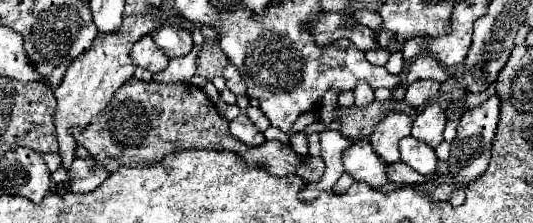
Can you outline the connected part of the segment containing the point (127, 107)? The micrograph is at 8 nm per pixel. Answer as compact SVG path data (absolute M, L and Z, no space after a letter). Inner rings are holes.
M131 77L115 93L113 101L87 129L75 129L73 135L77 143L83 145L109 173L117 171L121 165L147 167L161 161L169 153L185 149L235 151L243 155L245 163L265 165L275 177L295 175L307 159L279 141L265 141L259 147L247 147L229 133L229 121L219 115L211 99L191 83L145 83L135 77Z

